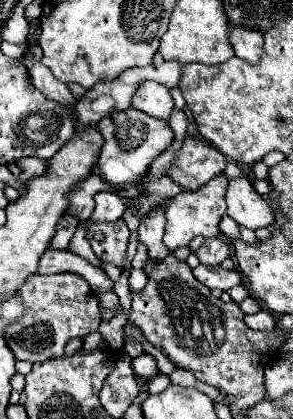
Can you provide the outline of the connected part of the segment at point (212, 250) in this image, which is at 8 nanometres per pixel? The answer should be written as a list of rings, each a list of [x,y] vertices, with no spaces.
[[[217,237],[205,239],[205,243],[195,251],[199,261],[205,263],[205,265],[211,265],[211,267],[221,265],[229,257],[229,253],[231,253],[229,245],[223,239],[217,239]]]

